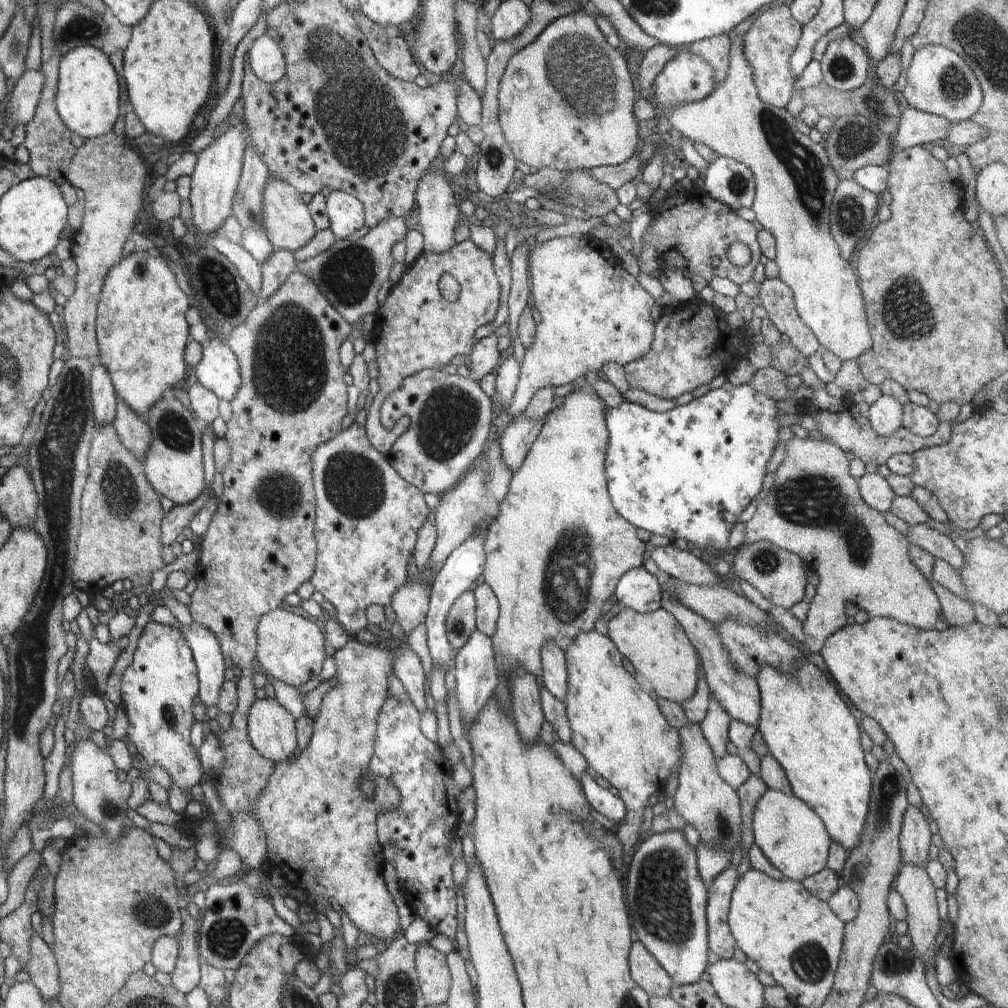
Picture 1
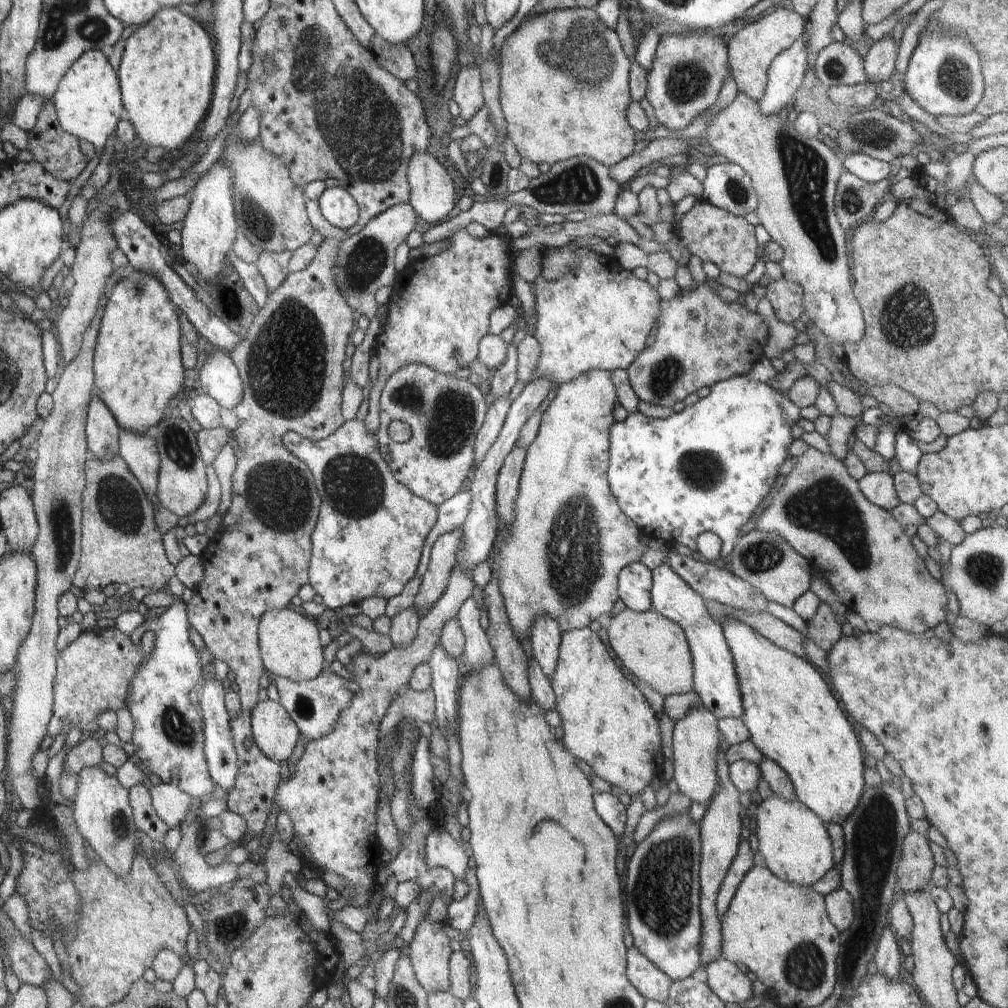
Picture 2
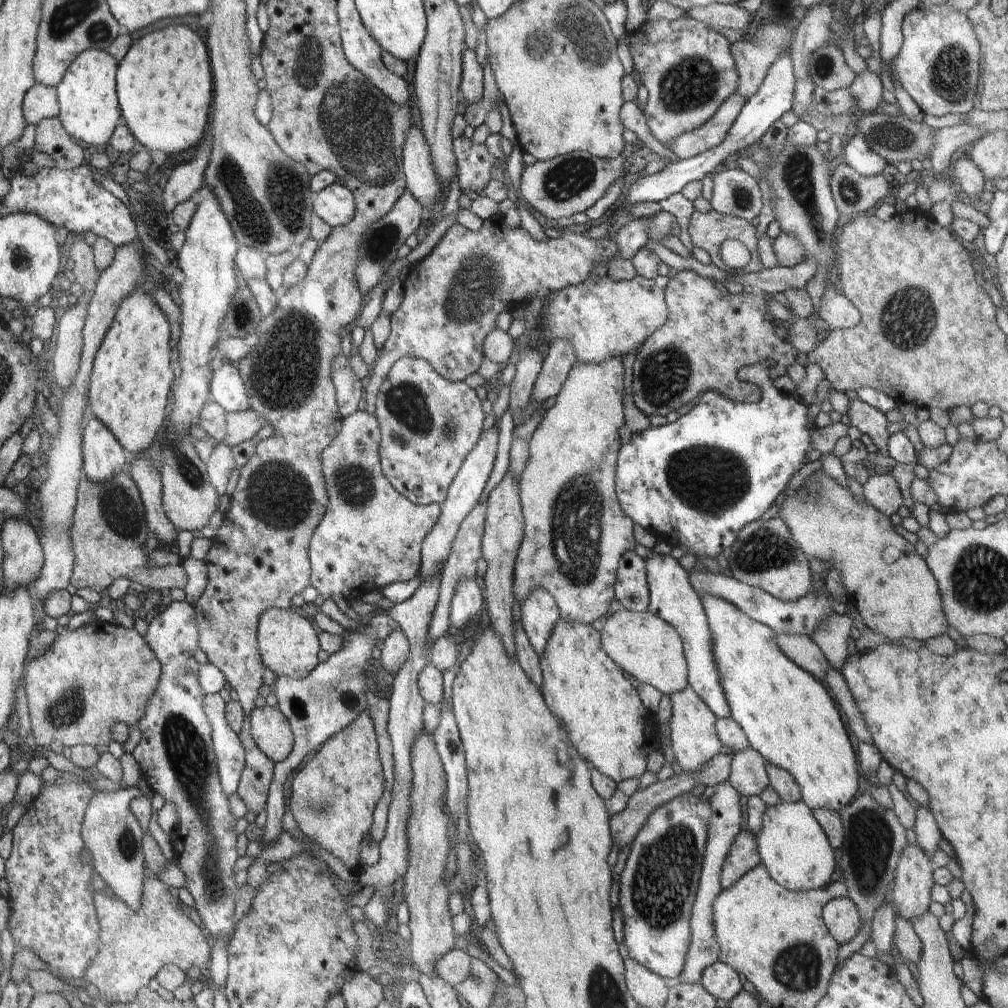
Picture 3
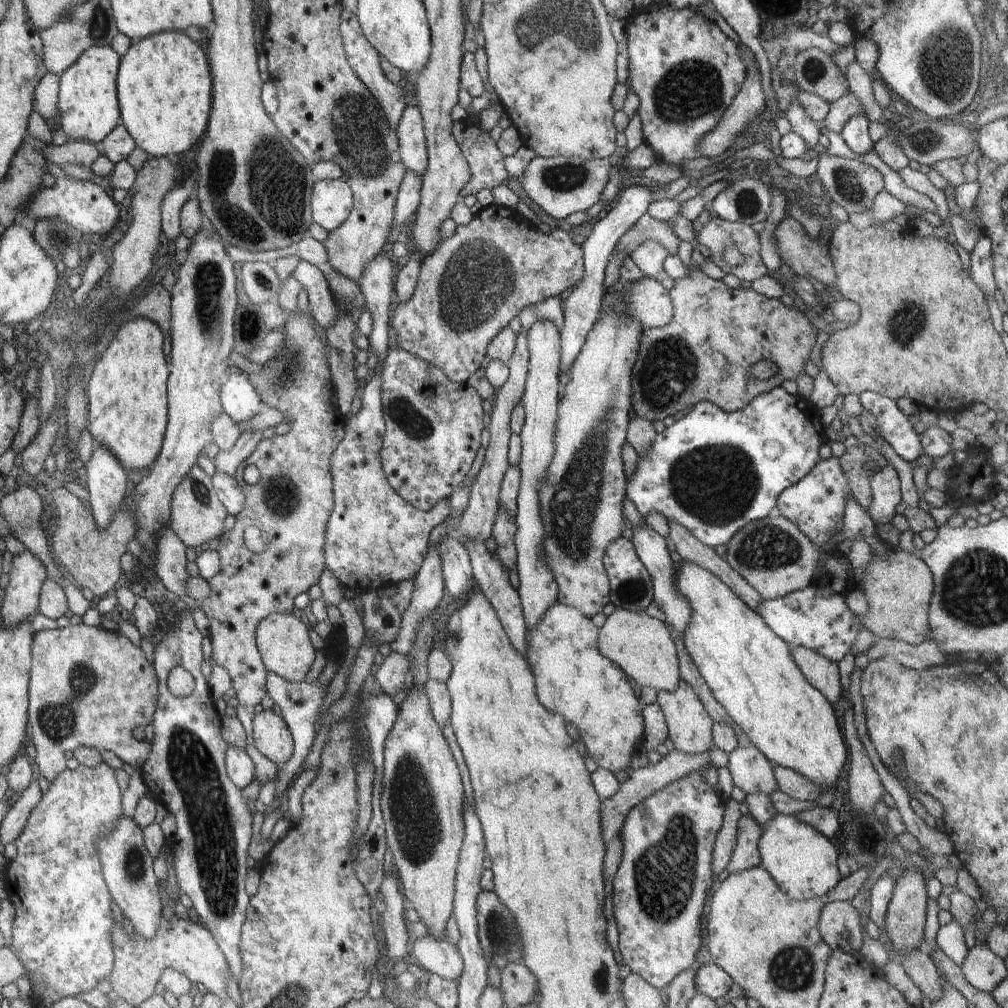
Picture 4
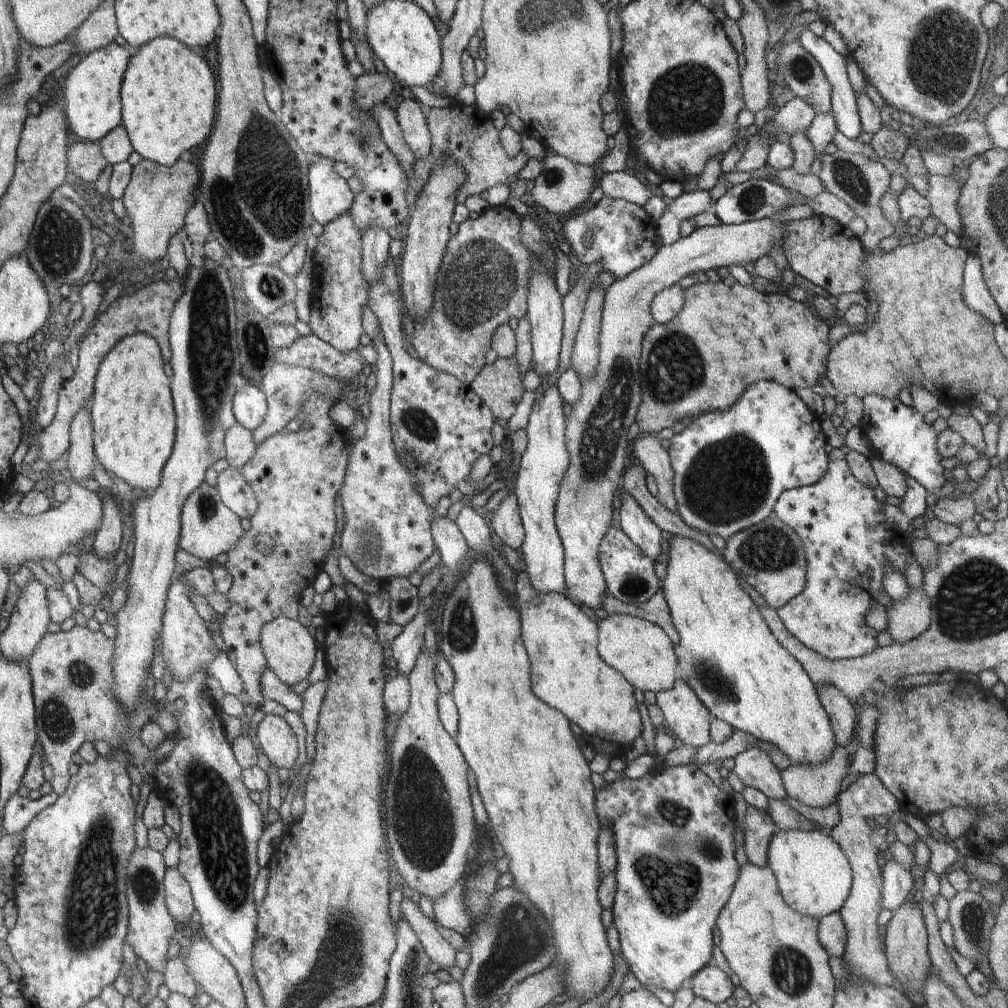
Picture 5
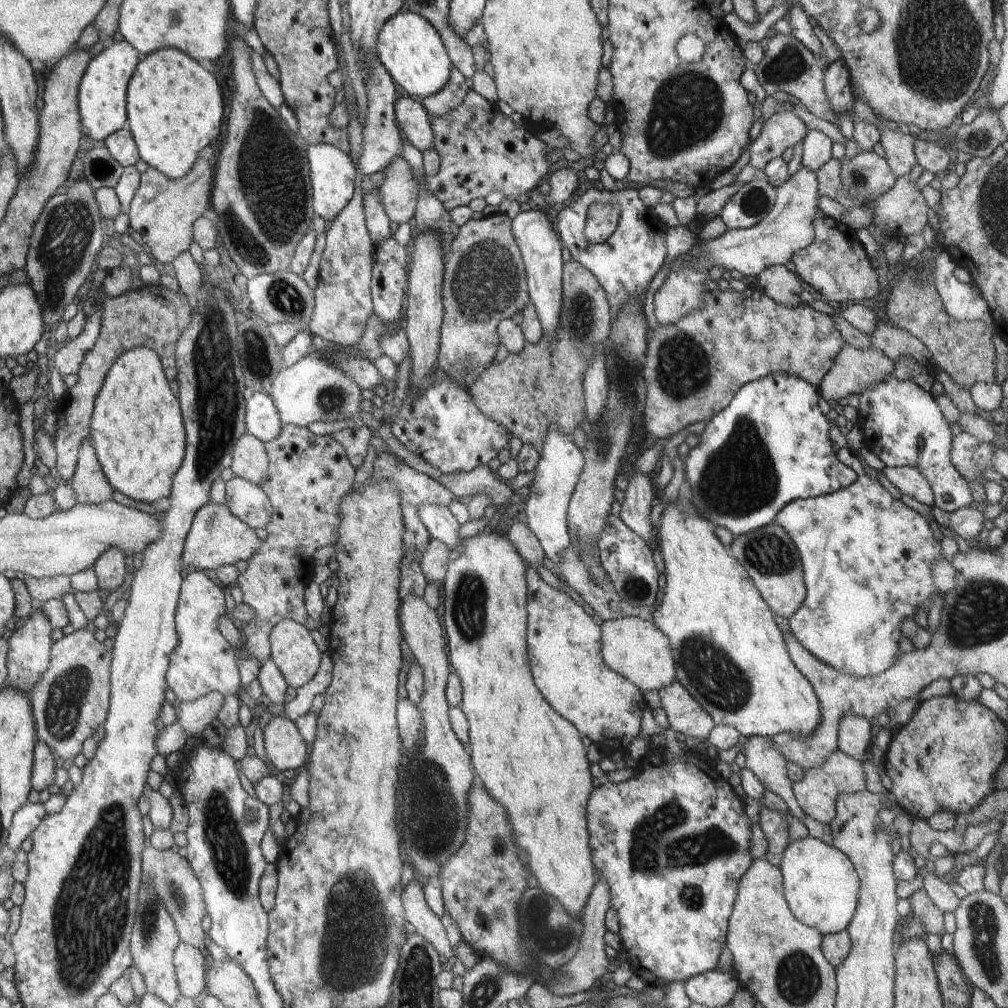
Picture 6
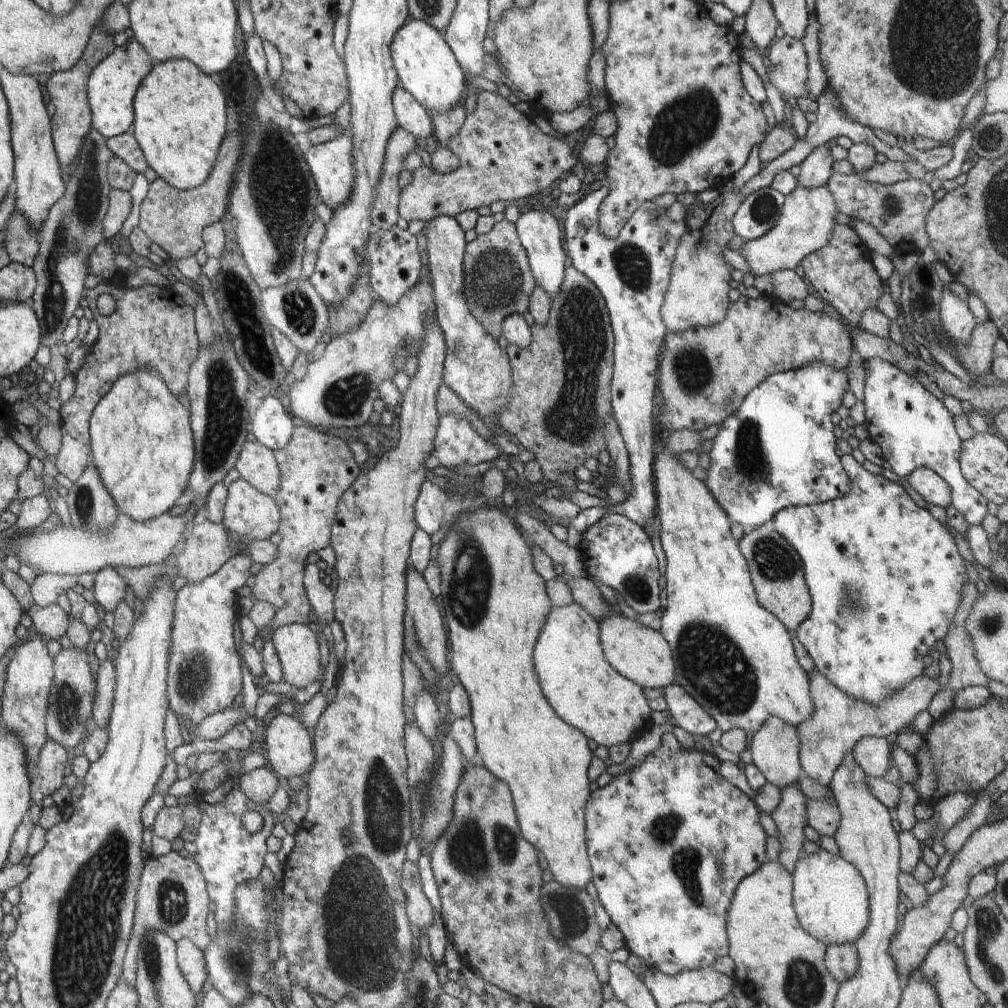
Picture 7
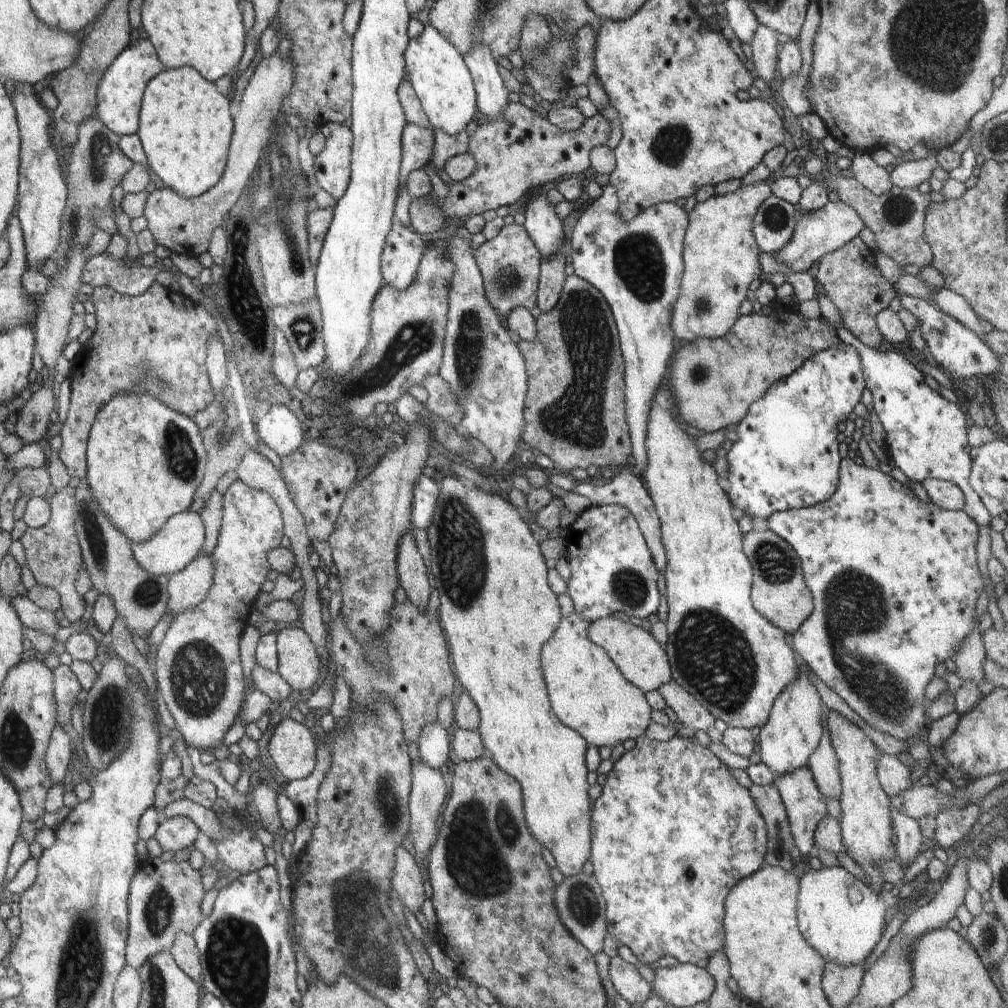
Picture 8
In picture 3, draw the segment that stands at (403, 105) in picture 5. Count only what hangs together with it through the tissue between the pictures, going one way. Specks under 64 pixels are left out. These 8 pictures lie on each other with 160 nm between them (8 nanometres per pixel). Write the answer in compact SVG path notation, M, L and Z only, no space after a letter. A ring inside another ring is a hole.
M414 124L407 130L403 146L403 173L407 189L423 206L430 206L442 196L442 183L434 172L431 152L422 131Z

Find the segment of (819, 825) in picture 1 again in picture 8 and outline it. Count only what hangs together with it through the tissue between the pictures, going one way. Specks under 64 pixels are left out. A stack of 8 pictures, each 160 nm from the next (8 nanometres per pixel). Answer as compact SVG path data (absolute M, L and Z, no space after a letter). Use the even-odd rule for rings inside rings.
M844 867L810 870L799 880L797 923L804 940L825 962L837 965L860 965L880 942L886 923L886 908L898 904L892 893L879 895L858 881Z

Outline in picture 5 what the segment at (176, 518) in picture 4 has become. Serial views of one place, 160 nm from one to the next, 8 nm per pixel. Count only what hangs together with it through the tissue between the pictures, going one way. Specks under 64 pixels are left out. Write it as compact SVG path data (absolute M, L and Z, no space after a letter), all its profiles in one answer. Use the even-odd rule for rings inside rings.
M204 481L185 502L181 512L181 533L179 548L196 558L211 561L231 551L245 533L240 525L241 518L232 512L220 498L219 492Z

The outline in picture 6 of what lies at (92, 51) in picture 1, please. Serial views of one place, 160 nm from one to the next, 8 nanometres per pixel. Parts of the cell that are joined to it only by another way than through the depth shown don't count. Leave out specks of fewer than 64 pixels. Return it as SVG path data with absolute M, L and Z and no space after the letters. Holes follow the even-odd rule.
M126 40L112 42L100 54L92 57L88 63L86 72L79 84L78 91L78 106L81 116L81 123L84 128L84 134L90 138L104 140L111 134L118 132L120 129L126 127L127 117L127 86L130 79L133 77L136 66L138 66L138 51Z

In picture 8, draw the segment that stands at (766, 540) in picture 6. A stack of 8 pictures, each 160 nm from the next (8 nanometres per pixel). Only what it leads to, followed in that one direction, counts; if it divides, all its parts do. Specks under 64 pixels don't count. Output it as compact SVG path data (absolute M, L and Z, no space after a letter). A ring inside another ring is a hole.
M749 531L743 534L743 551L753 568L751 602L754 610L786 634L794 634L813 611L813 596L802 576L795 550L776 533Z

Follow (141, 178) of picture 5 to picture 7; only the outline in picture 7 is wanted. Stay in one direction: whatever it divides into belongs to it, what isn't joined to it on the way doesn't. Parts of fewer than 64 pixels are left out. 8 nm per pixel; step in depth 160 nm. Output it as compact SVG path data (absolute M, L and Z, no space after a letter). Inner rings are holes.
M240 132L225 134L219 146L217 161L202 186L181 191L160 177L149 184L148 194L140 207L139 227L152 243L158 244L168 254L169 260L194 257L200 248L204 248L203 230L220 222L228 212L229 194L243 153L240 136Z

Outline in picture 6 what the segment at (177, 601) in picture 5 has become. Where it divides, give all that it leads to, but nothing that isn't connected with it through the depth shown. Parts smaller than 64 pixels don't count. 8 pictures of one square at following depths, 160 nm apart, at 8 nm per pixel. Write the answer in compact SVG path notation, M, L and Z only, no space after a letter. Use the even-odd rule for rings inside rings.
M223 564L214 571L211 575L204 571L189 570L181 584L175 614L178 644L172 651L170 666L165 674L167 686L172 688L178 702L195 701L212 691L223 695L239 695L241 688L235 650L219 629L221 618L226 614L224 589L214 579L218 577L225 587L230 586L236 584L241 572L233 564Z

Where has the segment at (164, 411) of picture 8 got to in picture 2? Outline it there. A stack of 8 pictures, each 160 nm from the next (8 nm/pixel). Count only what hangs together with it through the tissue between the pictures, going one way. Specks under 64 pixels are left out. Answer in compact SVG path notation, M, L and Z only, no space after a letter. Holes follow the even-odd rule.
M142 271L120 278L109 294L93 356L93 394L104 401L120 429L146 435L150 427L164 418L164 409L169 400L180 392L182 382L186 380L180 357L181 326L176 315L177 309L163 284Z

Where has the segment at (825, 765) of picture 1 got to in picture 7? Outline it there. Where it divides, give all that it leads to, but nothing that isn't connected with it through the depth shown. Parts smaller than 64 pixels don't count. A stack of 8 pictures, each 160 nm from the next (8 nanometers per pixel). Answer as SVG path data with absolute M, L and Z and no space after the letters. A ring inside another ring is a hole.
M656 444L654 448L656 455L653 462L653 473L655 482L655 493L657 502L657 514L660 518L660 542L664 549L667 566L666 566L666 610L661 617L661 633L668 642L672 656L675 662L675 682L678 683L699 705L717 722L717 728L722 732L730 729L742 729L744 732L756 732L770 717L781 718L784 722L798 726L804 722L814 710L812 697L810 696L810 681L807 672L800 666L795 655L795 650L791 641L791 634L785 626L770 611L760 606L755 588L751 580L748 563L744 555L740 552L738 541L730 533L731 520L726 511L718 504L714 495L708 490L706 483L692 475L682 461L677 459L667 446Z

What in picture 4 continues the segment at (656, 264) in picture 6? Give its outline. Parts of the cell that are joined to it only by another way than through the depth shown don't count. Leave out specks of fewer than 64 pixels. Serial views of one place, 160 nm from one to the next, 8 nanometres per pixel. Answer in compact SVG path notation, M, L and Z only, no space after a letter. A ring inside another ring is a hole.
M634 185L620 192L620 198L616 200L614 206L605 209L603 215L593 221L593 229L588 237L585 238L581 246L585 271L582 280L576 284L576 288L564 302L564 326L559 329L561 338L561 374L573 365L581 346L585 343L589 330L599 319L599 312L603 296L606 294L604 286L605 268L613 252L613 248L620 240L620 237L635 222L647 212L648 205L654 201L651 197L653 189Z

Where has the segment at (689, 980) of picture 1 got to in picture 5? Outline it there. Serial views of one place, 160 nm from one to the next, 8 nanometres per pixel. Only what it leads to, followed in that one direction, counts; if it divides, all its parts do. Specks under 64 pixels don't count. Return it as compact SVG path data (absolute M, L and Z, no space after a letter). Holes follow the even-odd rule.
M662 758L657 762L654 772L650 772L642 778L618 779L610 784L604 785L596 792L596 812L598 812L598 820L601 826L607 823L609 819L611 832L613 833L613 841L617 856L616 861L616 892L612 905L613 925L619 932L619 941L623 958L629 966L629 970L641 982L642 986L650 986L654 989L666 988L670 992L675 993L682 988L682 982L686 978L694 977L706 965L712 964L712 950L714 942L712 941L712 930L716 926L719 914L723 906L728 902L734 885L736 884L740 867L734 857L735 854L735 838L734 823L735 819L735 801L732 795L727 791L720 789L705 773L703 773L696 764L676 765L673 767L665 766Z

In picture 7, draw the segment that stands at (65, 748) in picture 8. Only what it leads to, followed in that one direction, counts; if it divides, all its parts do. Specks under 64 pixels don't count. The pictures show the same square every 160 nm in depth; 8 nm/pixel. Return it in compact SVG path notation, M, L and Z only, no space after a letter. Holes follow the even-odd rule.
M49 738L40 751L35 771L32 773L32 804L43 808L42 800L64 784L70 762L70 752Z

